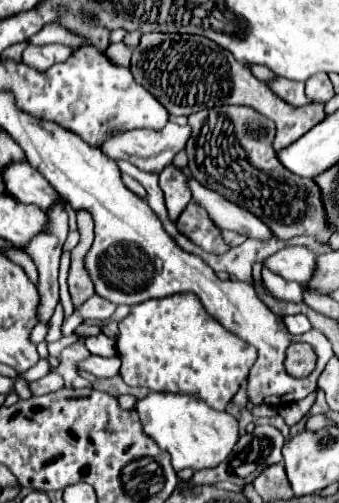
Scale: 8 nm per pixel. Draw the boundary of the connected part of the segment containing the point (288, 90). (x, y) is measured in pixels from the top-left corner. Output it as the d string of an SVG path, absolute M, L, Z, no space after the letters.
M272 78L268 82L268 88L280 96L282 100L286 100L292 106L300 106L300 104L308 104L310 100L304 96L304 82L294 82L294 80L284 80L284 78Z

